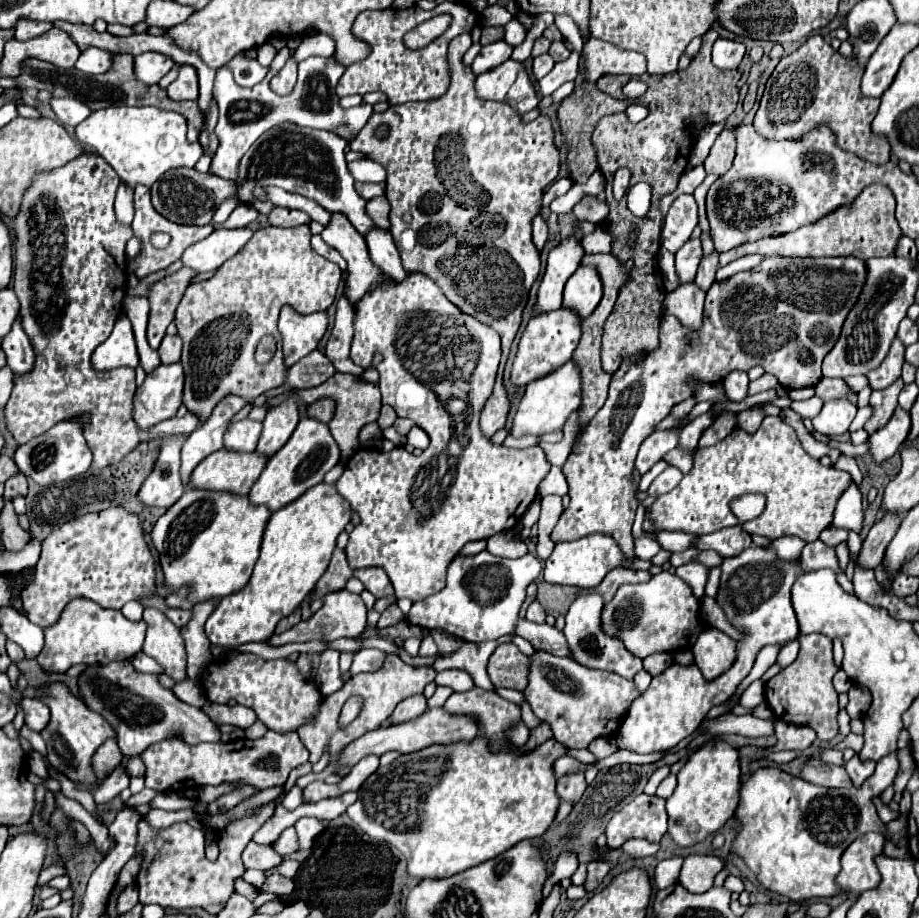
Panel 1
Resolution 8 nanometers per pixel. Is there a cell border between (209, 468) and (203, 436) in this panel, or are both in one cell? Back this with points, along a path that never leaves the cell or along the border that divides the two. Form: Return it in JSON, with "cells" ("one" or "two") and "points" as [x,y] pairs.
{"cells":"two","points":[[186,486],[192,471],[208,455],[223,448]]}

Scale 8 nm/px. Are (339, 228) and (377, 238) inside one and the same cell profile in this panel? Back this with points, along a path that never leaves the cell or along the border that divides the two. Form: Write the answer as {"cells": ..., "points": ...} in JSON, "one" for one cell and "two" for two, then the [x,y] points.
{"cells":"two","points":[[364,236],[369,251],[370,259],[376,267],[379,267],[382,270],[382,273]]}

